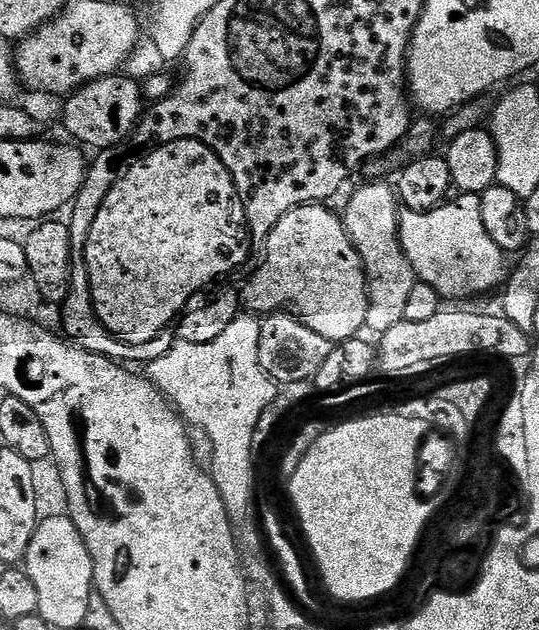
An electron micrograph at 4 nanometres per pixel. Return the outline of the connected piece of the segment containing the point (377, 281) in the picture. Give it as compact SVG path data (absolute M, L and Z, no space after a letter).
M379 182L363 184L347 200L347 213L342 213L343 225L347 228L353 246L363 260L367 275L367 297L369 304L375 304L375 320L391 320L391 316L403 316L405 305L417 277L409 258L405 258L403 247L399 244L399 213L397 192L394 187Z

